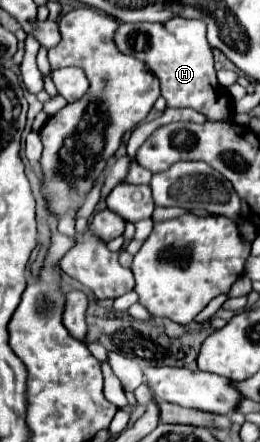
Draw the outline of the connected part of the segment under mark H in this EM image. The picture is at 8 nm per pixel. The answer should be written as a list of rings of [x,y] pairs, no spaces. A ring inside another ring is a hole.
[[[172,17],[164,23],[122,23],[116,31],[116,45],[126,55],[144,61],[158,75],[168,107],[190,107],[210,121],[220,121],[230,115],[230,97],[216,81],[212,49],[206,41],[206,25],[200,19]]]

